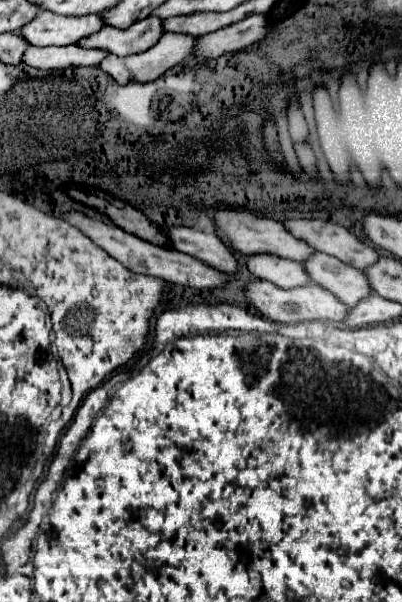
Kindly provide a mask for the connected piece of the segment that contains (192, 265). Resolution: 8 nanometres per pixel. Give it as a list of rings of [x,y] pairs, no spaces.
[[[71,211],[71,213],[63,213],[61,215],[63,221],[67,221],[69,225],[77,227],[85,237],[89,237],[95,245],[103,247],[103,251],[107,251],[115,261],[119,261],[123,267],[127,267],[133,273],[141,273],[141,275],[151,275],[151,277],[161,277],[169,283],[177,283],[177,285],[185,285],[185,287],[195,287],[195,289],[213,289],[219,285],[225,285],[229,275],[225,273],[217,273],[215,269],[203,265],[201,261],[197,261],[191,255],[183,255],[179,251],[173,249],[165,249],[161,245],[153,245],[149,241],[143,241],[115,225],[107,225],[101,219],[93,219],[87,217],[79,211]]]

